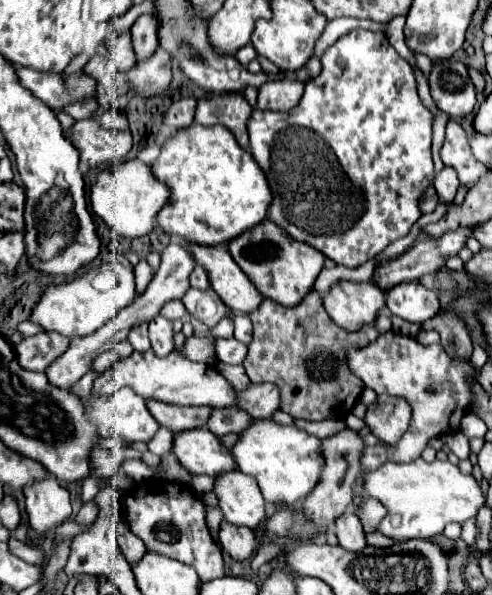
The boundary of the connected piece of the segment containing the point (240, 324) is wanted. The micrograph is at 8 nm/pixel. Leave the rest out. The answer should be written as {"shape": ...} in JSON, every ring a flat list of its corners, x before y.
{"shape":[[238,314,236,320,234,320,234,338,244,342,244,344,250,344,252,342,252,324,250,324,250,318,244,316,244,314]]}

